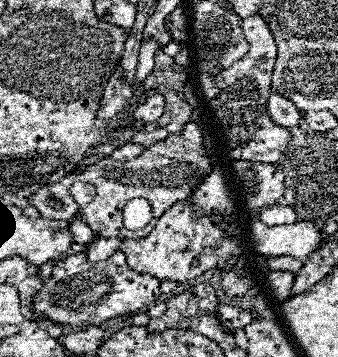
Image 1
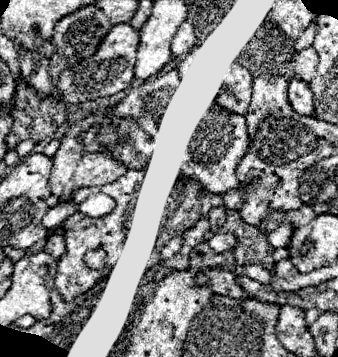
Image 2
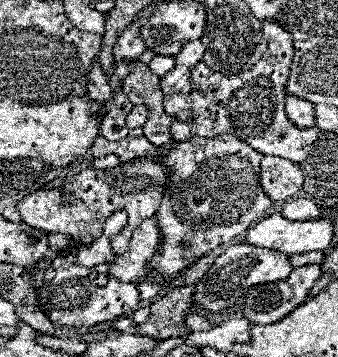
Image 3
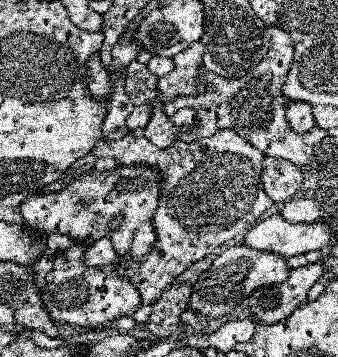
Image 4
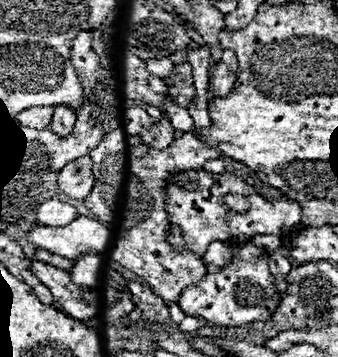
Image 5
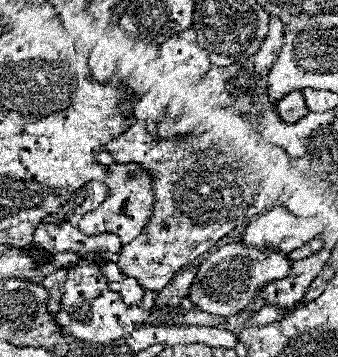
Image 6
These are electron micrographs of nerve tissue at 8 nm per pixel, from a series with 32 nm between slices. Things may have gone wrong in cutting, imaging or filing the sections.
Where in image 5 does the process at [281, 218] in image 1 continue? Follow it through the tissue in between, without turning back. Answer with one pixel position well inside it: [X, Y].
[55, 214]

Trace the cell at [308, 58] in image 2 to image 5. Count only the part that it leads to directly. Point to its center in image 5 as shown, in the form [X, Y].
[40, 117]

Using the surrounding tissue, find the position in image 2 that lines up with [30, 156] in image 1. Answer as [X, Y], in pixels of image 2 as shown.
[132, 330]

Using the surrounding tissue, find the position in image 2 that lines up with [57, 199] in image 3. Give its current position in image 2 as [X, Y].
[90, 265]

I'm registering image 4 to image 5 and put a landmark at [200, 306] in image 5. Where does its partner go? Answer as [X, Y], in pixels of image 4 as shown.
[118, 306]

